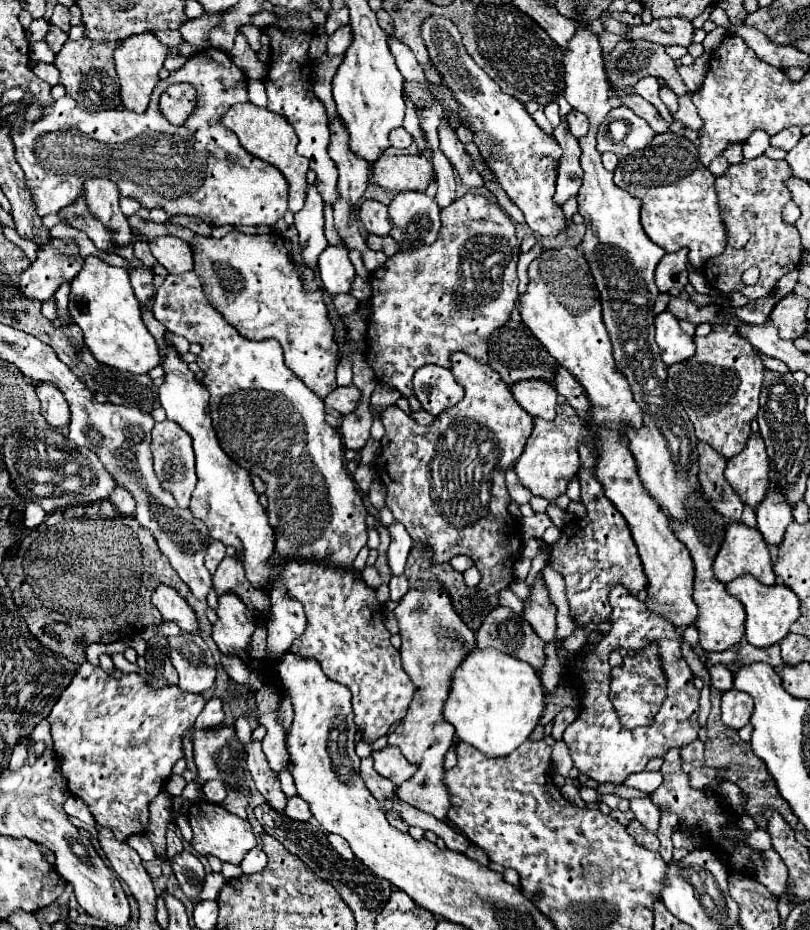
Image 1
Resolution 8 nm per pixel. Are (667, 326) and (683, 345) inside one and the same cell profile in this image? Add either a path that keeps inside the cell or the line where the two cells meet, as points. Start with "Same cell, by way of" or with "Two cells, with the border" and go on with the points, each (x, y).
Same cell, by way of (673, 332)

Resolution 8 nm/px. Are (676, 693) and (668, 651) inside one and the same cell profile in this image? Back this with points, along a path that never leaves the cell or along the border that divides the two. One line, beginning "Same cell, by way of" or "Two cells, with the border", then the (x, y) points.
Same cell, by way of (673, 672)

